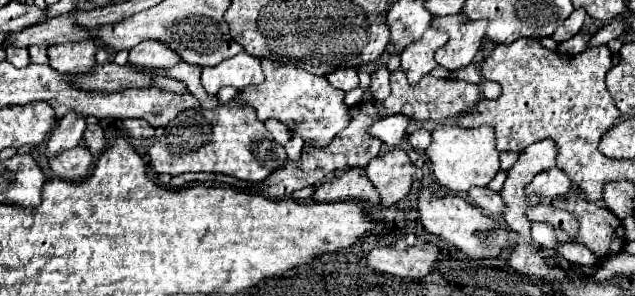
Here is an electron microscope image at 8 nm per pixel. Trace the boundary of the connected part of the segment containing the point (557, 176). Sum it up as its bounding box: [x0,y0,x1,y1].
[526,167,572,199]

